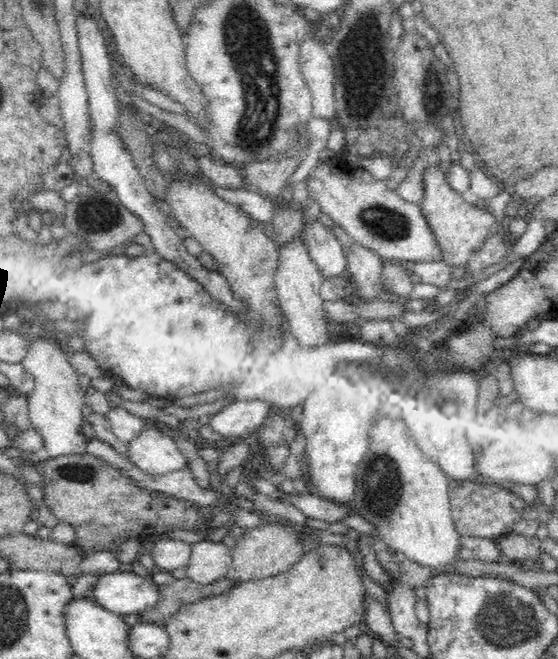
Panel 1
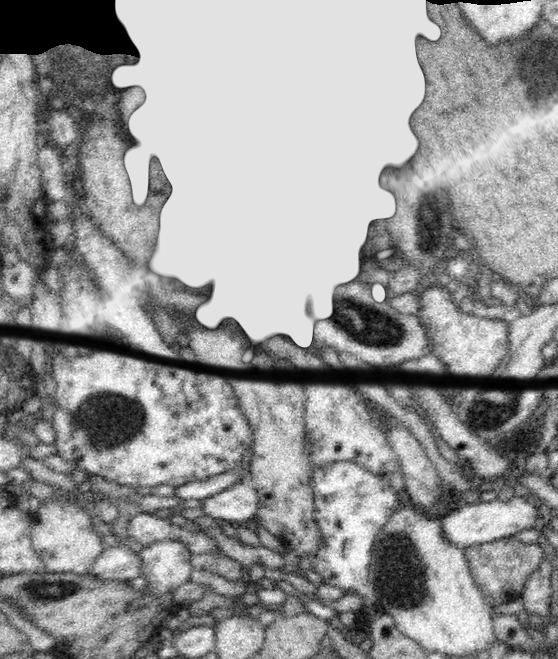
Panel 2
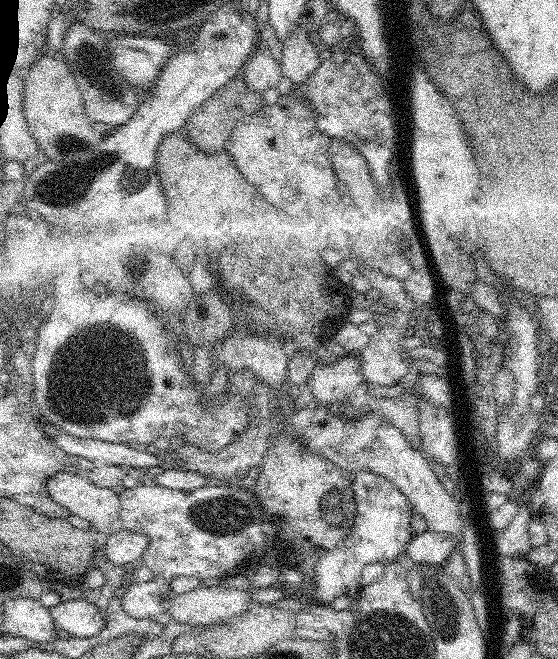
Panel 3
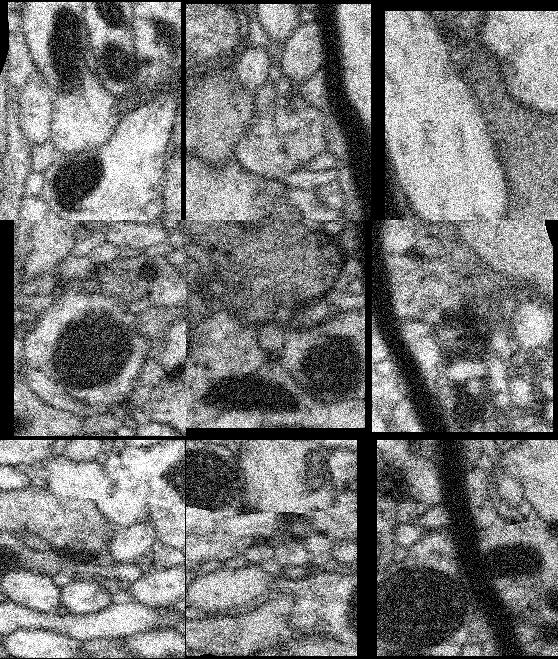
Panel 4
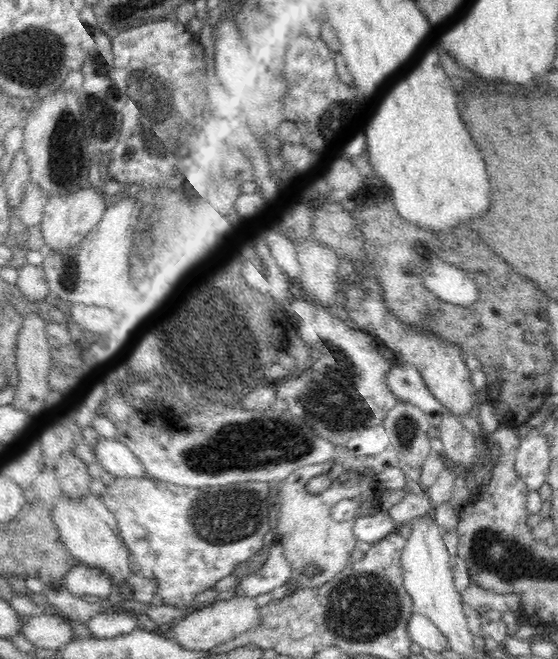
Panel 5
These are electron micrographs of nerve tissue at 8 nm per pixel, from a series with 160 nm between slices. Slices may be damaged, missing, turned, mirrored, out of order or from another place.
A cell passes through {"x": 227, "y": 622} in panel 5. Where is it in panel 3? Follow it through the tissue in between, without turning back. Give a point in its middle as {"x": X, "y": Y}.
{"x": 206, "y": 606}

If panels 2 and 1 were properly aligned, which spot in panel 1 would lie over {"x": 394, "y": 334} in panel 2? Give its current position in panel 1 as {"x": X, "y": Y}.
{"x": 392, "y": 229}

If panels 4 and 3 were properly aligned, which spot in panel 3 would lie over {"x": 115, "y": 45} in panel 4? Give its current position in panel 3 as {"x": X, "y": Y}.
{"x": 95, "y": 78}

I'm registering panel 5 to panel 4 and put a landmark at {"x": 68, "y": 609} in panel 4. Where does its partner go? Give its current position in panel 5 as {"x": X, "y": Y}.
{"x": 44, "y": 641}

